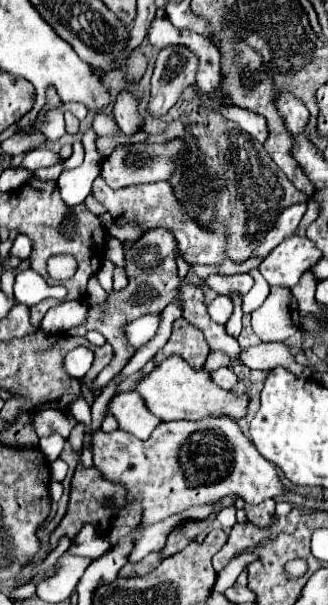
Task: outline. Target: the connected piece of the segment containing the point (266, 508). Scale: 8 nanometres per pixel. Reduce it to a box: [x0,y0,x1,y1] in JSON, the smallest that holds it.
[235,497,275,527]

